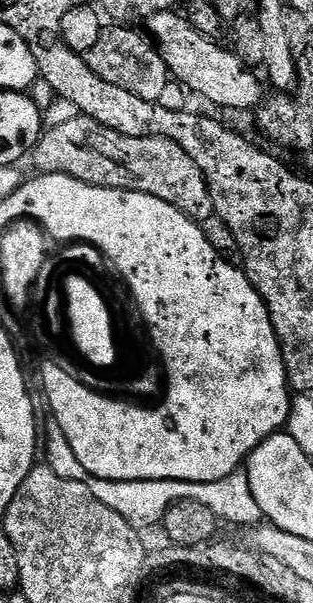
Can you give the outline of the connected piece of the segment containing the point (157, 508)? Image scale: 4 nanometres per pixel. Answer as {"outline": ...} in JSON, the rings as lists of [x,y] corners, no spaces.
{"outline":[[[45,418],[42,423],[42,451],[48,454],[46,465],[58,473],[58,477],[66,477],[70,481],[82,481],[102,501],[118,513],[129,525],[137,529],[152,527],[163,520],[164,514],[183,499],[193,499],[202,505],[210,505],[214,509],[217,519],[225,524],[238,523],[242,527],[252,529],[264,519],[262,509],[258,509],[258,501],[254,501],[254,493],[250,493],[250,481],[247,470],[238,469],[230,473],[224,479],[210,481],[209,483],[191,483],[190,481],[178,481],[177,479],[139,479],[138,481],[110,481],[102,477],[94,477],[82,469],[82,461],[74,457],[74,449],[70,449],[70,441],[66,441],[66,433],[62,433],[62,425],[54,418]]]}

